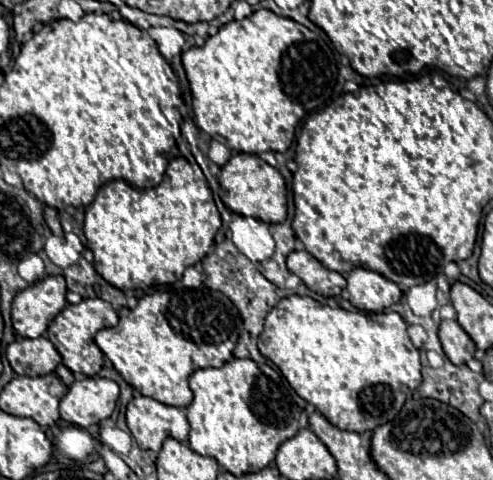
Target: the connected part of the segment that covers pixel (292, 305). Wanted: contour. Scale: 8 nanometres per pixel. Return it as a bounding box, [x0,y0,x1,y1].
[259,296,423,432]

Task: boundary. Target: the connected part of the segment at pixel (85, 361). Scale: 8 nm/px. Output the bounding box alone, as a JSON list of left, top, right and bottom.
[47,298,119,376]

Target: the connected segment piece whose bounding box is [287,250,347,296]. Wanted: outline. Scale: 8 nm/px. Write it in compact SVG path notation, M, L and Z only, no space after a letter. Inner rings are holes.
M305 250L291 252L287 258L287 268L293 274L297 274L309 290L321 296L339 296L347 286L347 280L341 274L327 270L319 260L315 260Z

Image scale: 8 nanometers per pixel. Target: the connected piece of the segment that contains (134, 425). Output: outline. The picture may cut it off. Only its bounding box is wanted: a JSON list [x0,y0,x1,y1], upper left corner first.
[127,396,189,452]

